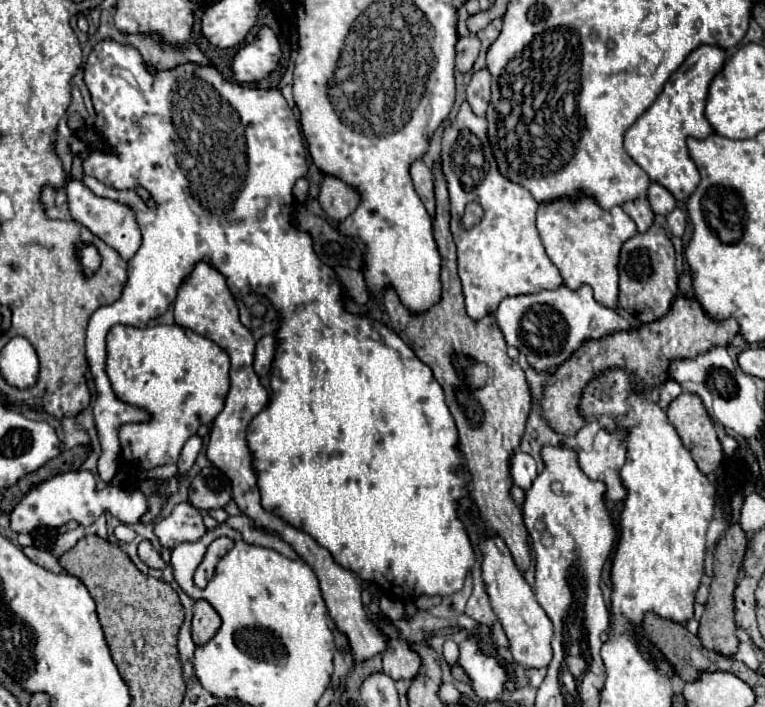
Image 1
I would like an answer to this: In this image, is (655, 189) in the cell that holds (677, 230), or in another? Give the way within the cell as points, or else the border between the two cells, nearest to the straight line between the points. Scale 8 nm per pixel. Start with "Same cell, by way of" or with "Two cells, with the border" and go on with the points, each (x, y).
Two cells, with the border (666, 216), (670, 214), (672, 210), (675, 210), (679, 205)

